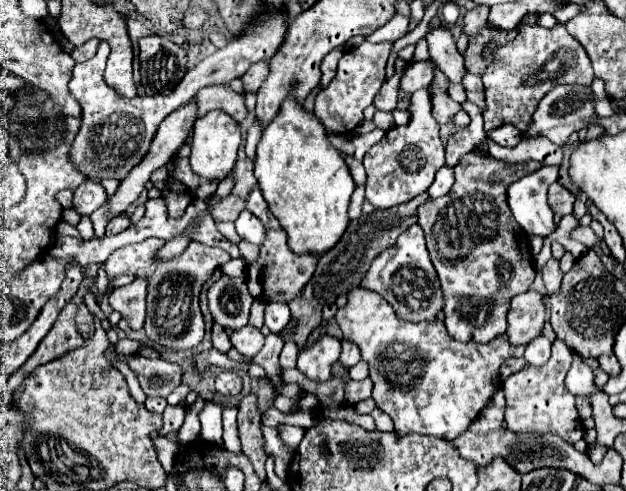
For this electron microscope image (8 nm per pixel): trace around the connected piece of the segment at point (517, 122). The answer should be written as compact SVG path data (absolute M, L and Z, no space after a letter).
M520 24L516 38L494 54L492 64L488 64L486 72L482 74L486 94L486 108L482 112L484 130L488 132L504 124L512 124L524 132L532 122L532 114L536 112L538 102L554 86L560 84L590 86L592 80L594 72L588 54L580 46L580 42L568 34L564 24L558 24L554 28Z

